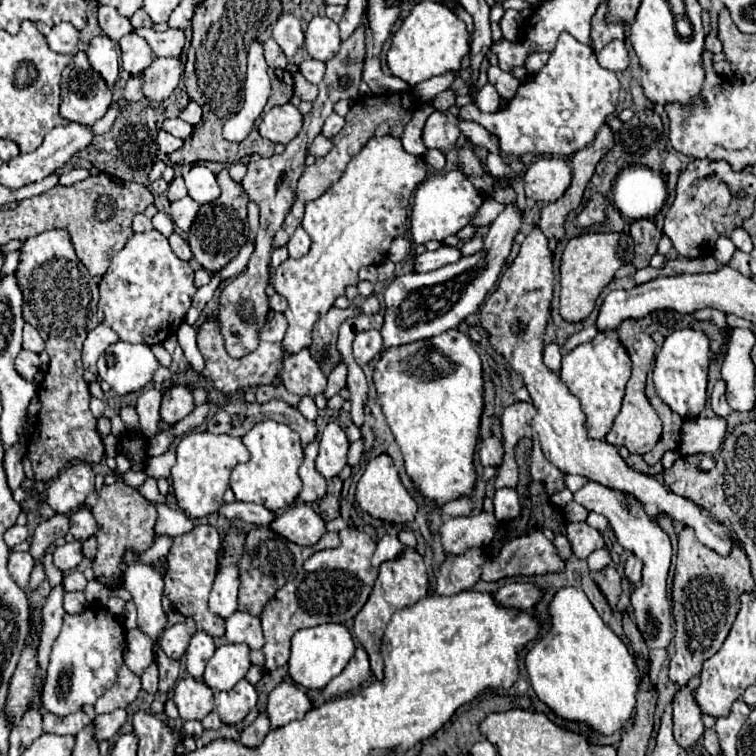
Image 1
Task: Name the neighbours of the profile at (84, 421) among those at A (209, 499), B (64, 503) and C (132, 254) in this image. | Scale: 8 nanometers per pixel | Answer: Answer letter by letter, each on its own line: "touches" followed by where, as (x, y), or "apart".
A: apart
B: touches (69, 465)
C: touches (98, 301)

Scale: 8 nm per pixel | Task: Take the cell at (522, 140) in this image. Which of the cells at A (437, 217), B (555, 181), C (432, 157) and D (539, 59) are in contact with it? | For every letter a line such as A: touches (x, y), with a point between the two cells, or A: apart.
A: apart
B: touches (554, 155)
C: apart
D: touches (543, 67)

